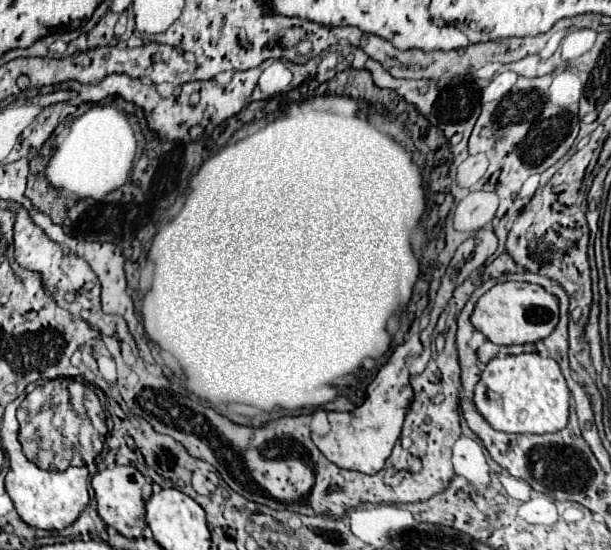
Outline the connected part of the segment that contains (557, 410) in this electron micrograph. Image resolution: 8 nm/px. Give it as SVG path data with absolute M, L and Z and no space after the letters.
M521 353L491 359L475 387L475 405L483 419L497 431L507 433L555 433L569 421L571 391L551 357Z

